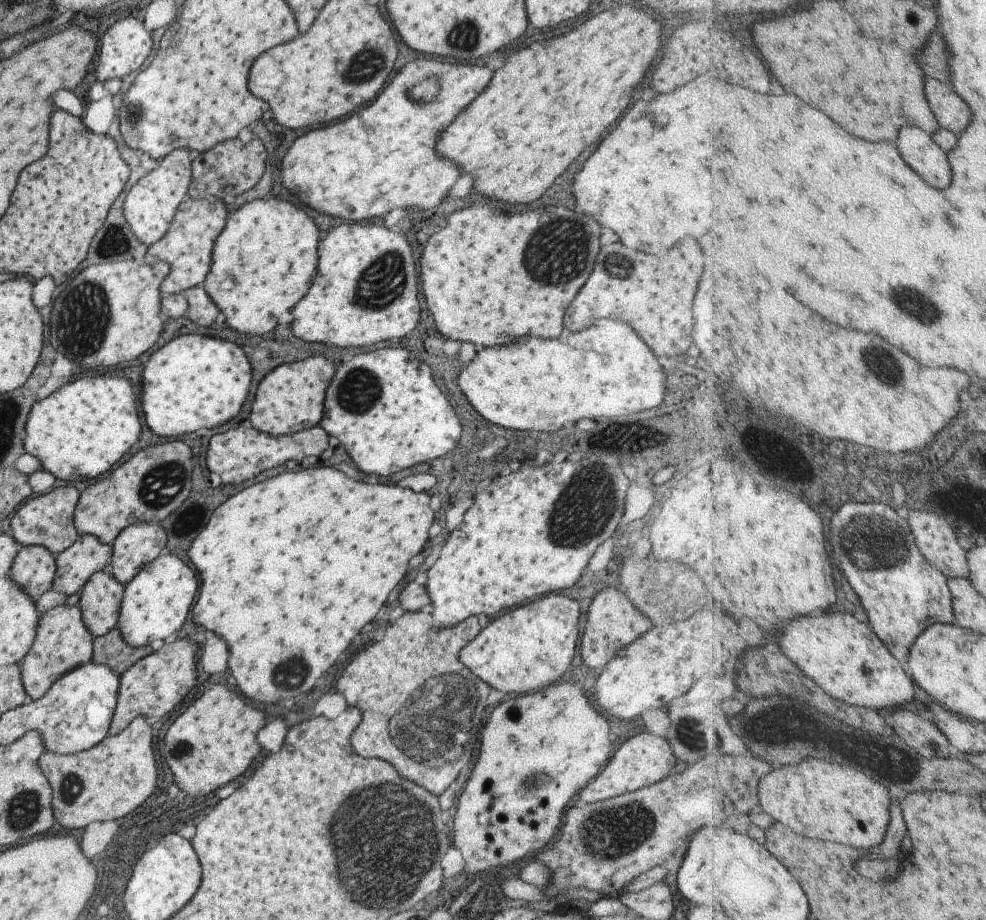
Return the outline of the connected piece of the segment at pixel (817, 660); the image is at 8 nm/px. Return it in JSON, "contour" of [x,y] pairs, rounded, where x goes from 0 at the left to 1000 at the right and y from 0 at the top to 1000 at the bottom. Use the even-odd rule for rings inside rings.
{"contour":[[[833,667],[802,676],[788,700],[819,737],[831,741],[849,762],[884,773],[928,762],[928,743],[920,735],[922,730],[904,713],[881,678],[871,677],[863,667]]]}

